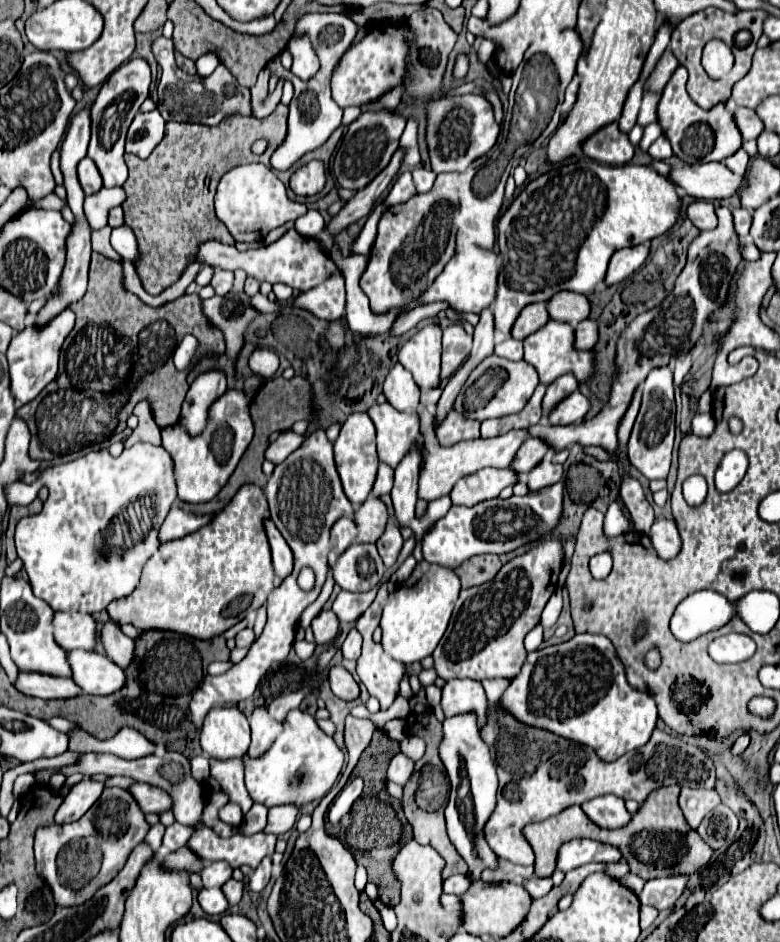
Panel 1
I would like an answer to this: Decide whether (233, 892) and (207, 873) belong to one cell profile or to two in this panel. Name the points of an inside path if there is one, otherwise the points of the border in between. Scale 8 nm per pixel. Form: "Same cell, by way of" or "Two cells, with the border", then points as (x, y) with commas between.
Two cells, with the border (221, 887), (223, 886), (223, 884), (225, 884), (225, 882), (227, 882), (227, 880), (232, 879)

